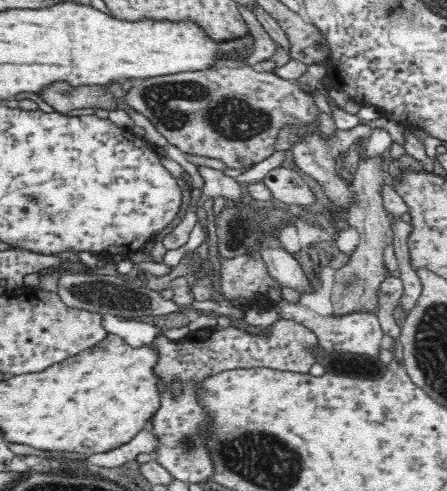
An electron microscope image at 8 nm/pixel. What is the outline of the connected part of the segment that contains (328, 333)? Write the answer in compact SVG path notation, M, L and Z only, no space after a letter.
M282 299L273 309L279 318L292 320L307 326L318 337L319 345L328 353L350 353L356 355L377 356L380 354L380 343L384 332L380 328L377 314L368 312L351 312L344 316L322 316L300 302L290 302Z

